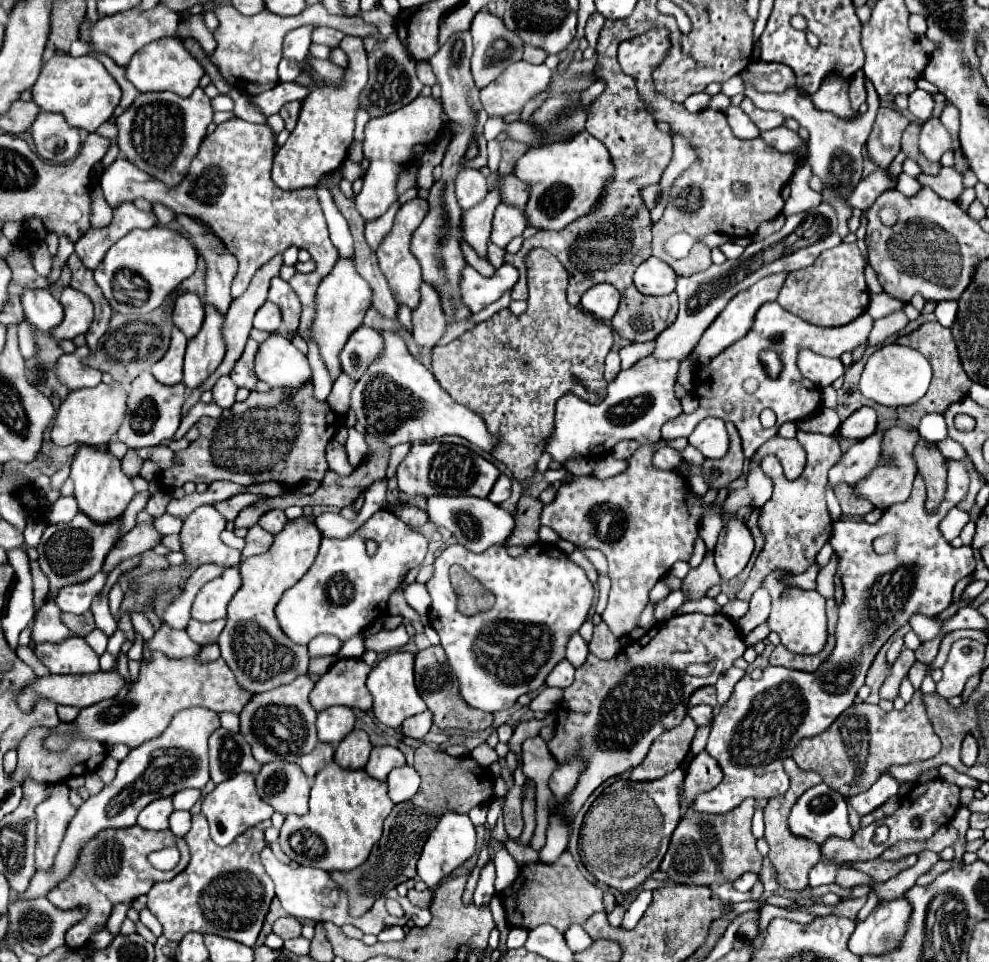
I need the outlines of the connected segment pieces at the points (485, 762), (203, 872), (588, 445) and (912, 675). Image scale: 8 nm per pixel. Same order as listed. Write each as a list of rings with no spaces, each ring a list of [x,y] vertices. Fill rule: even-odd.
[[[479,744],[473,752],[471,752],[471,756],[481,764],[481,766],[489,766],[493,760],[497,760],[499,756],[497,756],[497,752],[491,748],[491,746],[487,746],[487,744]]]
[[[195,814],[191,818],[191,828],[185,834],[191,860],[173,880],[153,884],[147,894],[147,908],[161,922],[163,936],[171,942],[179,942],[187,932],[199,932],[217,934],[253,946],[275,896],[273,880],[259,862],[259,854],[267,842],[261,830],[249,828],[237,836],[235,842],[221,848],[209,838],[207,826],[205,816]]]
[[[647,356],[633,368],[621,370],[617,378],[609,382],[607,396],[597,406],[589,406],[575,394],[561,396],[555,414],[557,426],[547,440],[547,452],[553,456],[553,460],[563,464],[579,454],[601,458],[609,454],[619,440],[637,440],[639,444],[659,442],[661,426],[681,414],[681,404],[673,394],[679,368],[678,360],[659,360],[655,356]]]
[[[915,662],[915,664],[911,666],[911,670],[909,670],[909,680],[911,680],[911,684],[913,684],[917,690],[921,688],[921,682],[923,682],[925,674],[927,674],[927,666],[925,666],[923,662]]]

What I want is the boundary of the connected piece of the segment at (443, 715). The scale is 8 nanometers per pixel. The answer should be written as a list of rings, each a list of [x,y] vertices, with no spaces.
[[[429,646],[415,654],[415,684],[419,688],[421,698],[425,700],[427,708],[433,712],[433,724],[439,726],[441,730],[459,728],[459,730],[483,732],[485,728],[489,728],[493,724],[493,714],[479,712],[473,706],[465,704],[465,700],[461,700],[461,696],[459,696],[455,676],[451,678],[449,674],[451,674],[451,668],[449,668],[447,656],[441,646]]]

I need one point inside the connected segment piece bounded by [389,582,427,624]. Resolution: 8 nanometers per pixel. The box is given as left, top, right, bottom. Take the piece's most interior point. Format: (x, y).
(397, 605)

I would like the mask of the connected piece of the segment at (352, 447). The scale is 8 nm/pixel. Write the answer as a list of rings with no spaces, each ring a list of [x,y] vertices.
[[[353,426],[349,428],[349,438],[347,438],[347,456],[349,456],[349,462],[351,466],[355,468],[363,458],[365,458],[365,452],[367,452],[367,444],[363,440],[363,434],[357,432]]]

